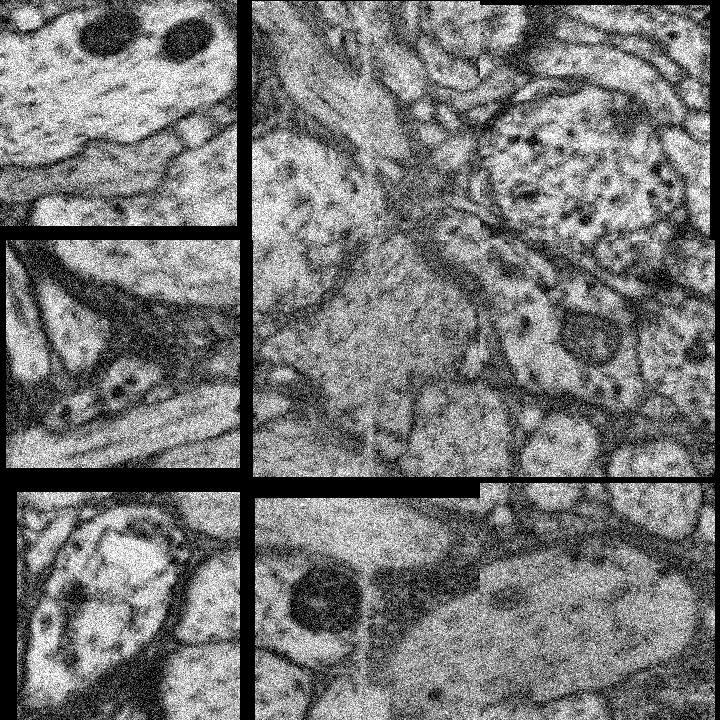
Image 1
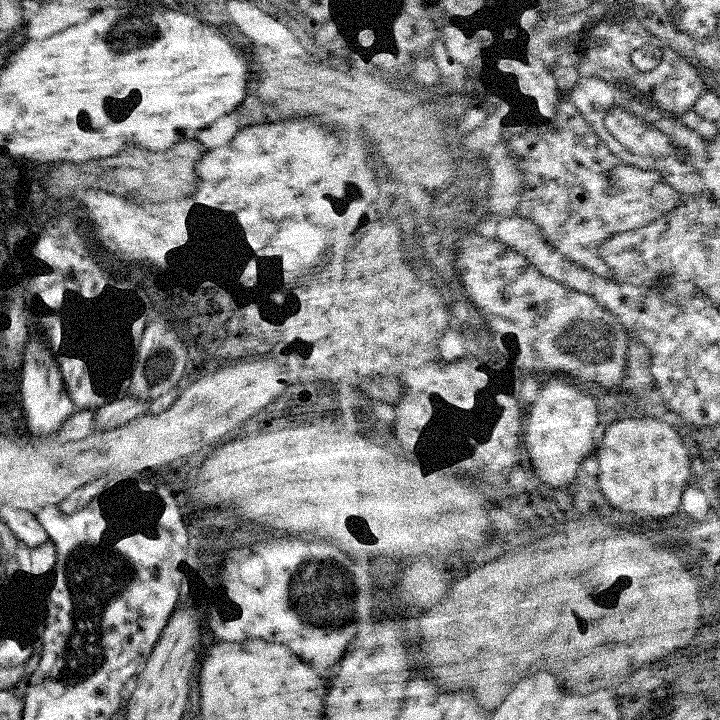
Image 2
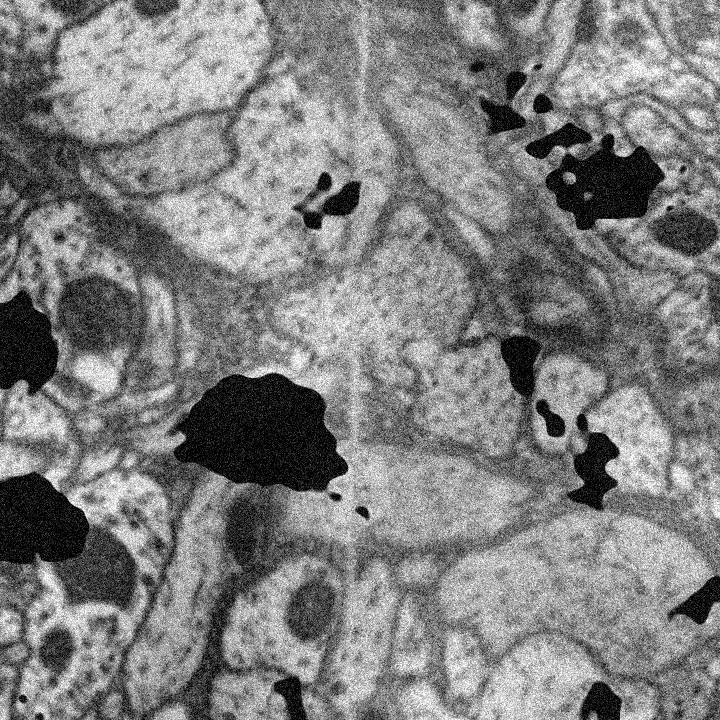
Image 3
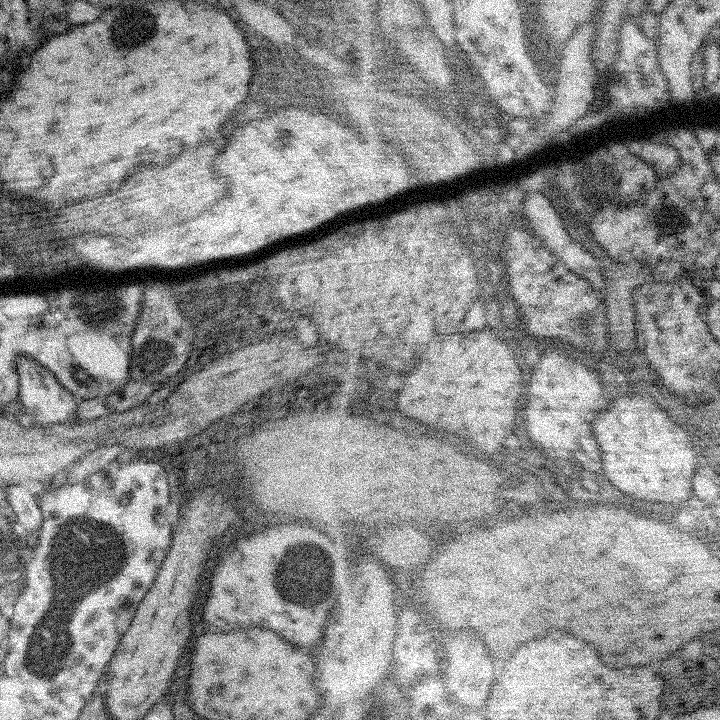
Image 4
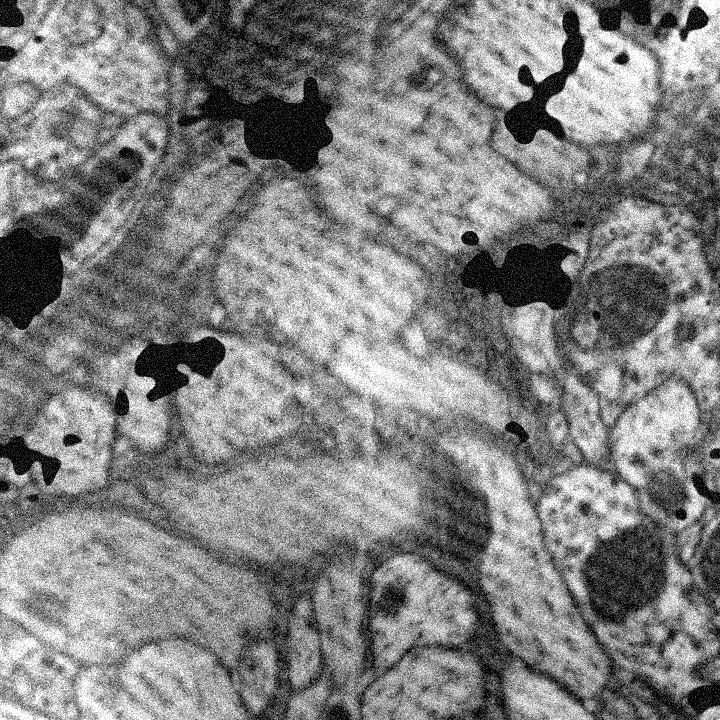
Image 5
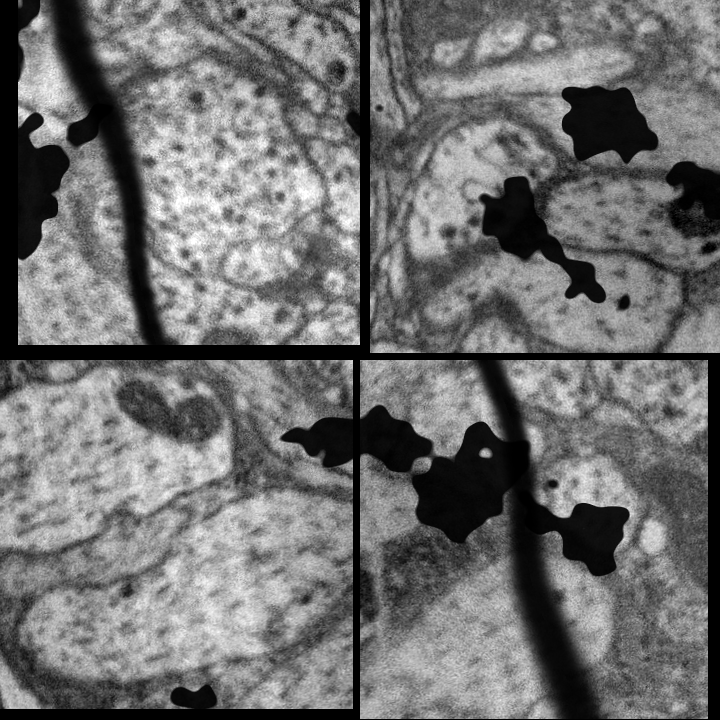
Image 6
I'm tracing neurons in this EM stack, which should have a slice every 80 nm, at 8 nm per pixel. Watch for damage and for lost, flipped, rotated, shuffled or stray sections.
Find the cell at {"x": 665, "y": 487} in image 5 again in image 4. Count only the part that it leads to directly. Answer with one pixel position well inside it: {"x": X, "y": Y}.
{"x": 47, "y": 401}

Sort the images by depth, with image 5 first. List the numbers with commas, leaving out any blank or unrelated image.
5, 3, 4, 2, 1, 6

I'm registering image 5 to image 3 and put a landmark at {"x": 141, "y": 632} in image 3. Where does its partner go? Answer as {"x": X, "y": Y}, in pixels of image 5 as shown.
{"x": 589, "y": 635}

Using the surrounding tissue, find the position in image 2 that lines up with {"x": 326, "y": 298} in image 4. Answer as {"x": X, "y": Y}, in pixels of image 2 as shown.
{"x": 299, "y": 320}

